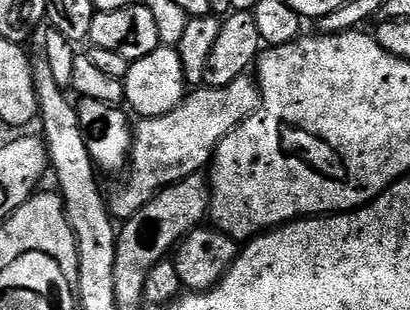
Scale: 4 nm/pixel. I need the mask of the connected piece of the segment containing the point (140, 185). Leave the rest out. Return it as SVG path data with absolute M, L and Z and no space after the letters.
M244 75L225 87L196 88L188 92L173 111L163 116L140 120L133 129L131 160L127 173L129 181L109 197L112 216L121 221L127 220L160 190L206 168L221 139L231 133L248 115L255 113L259 103L256 80L252 76Z

